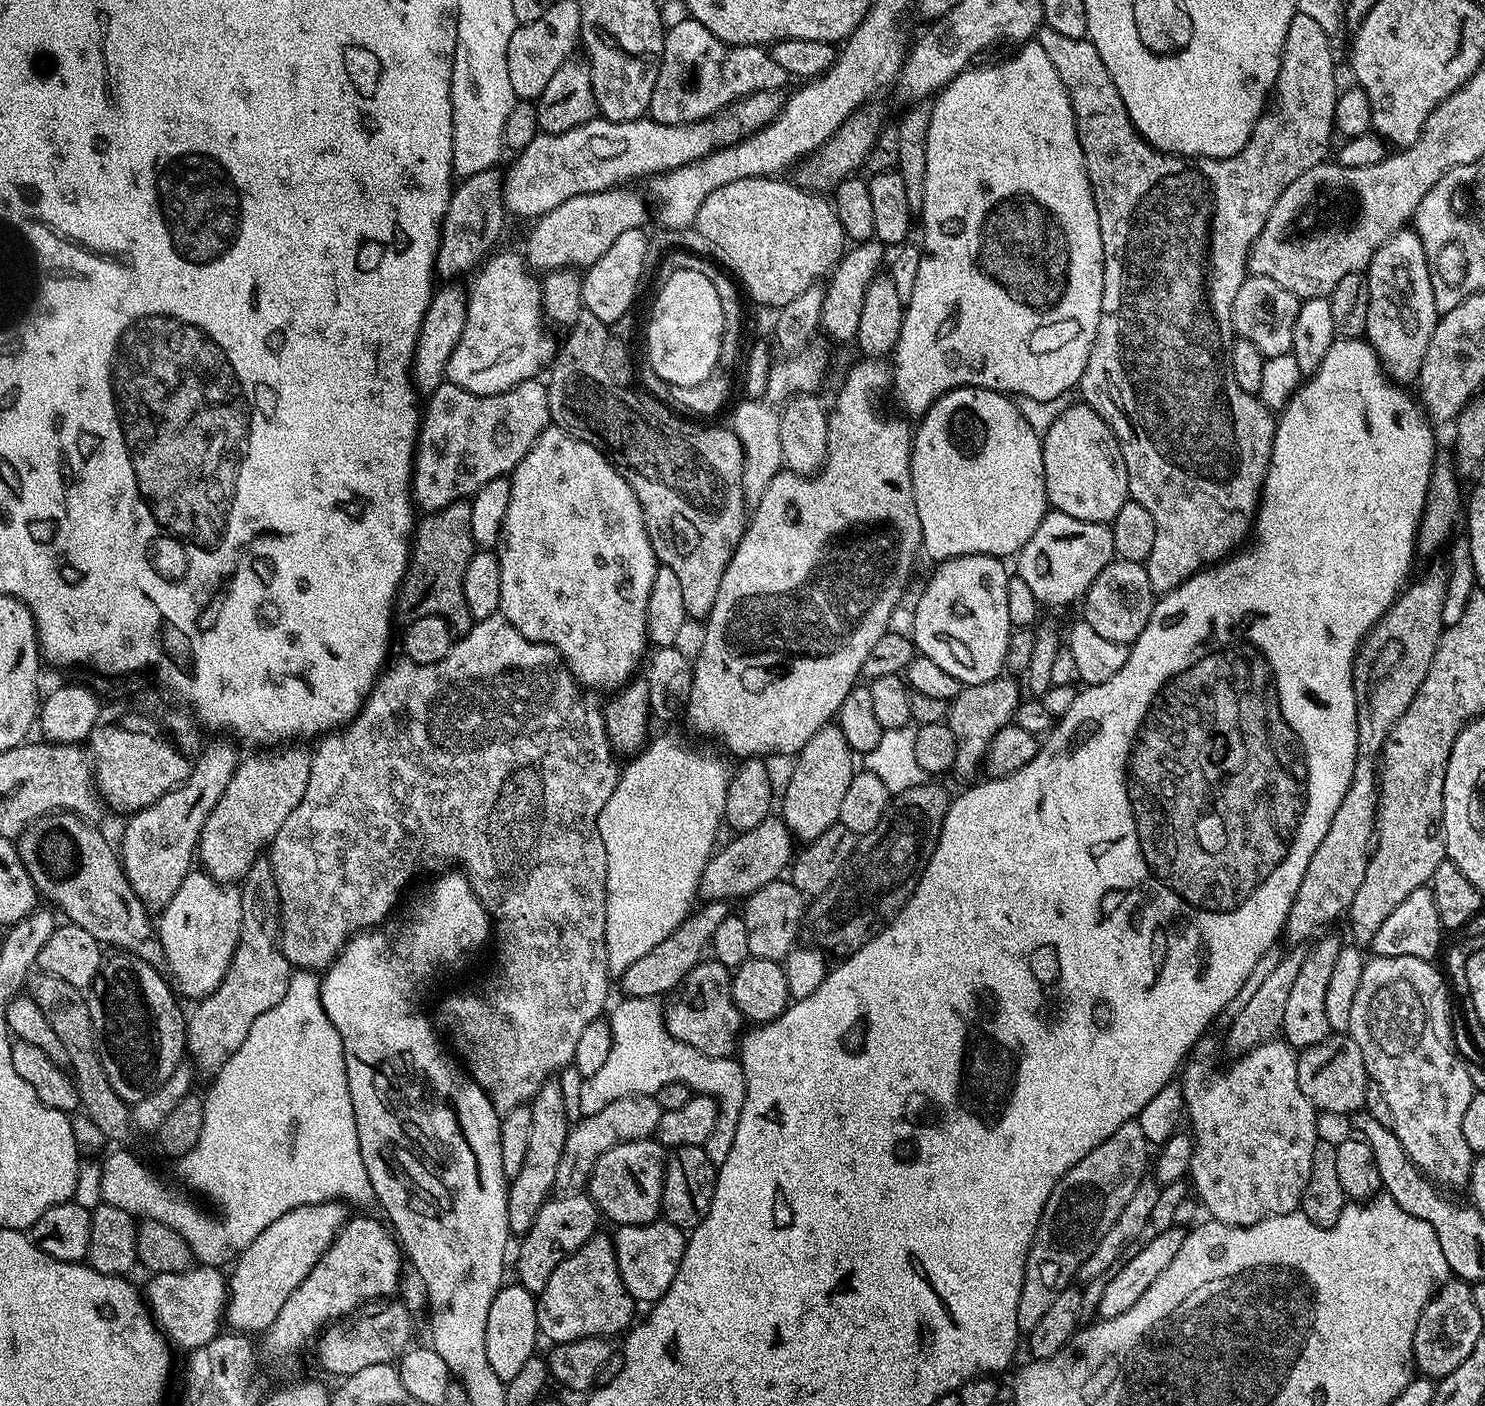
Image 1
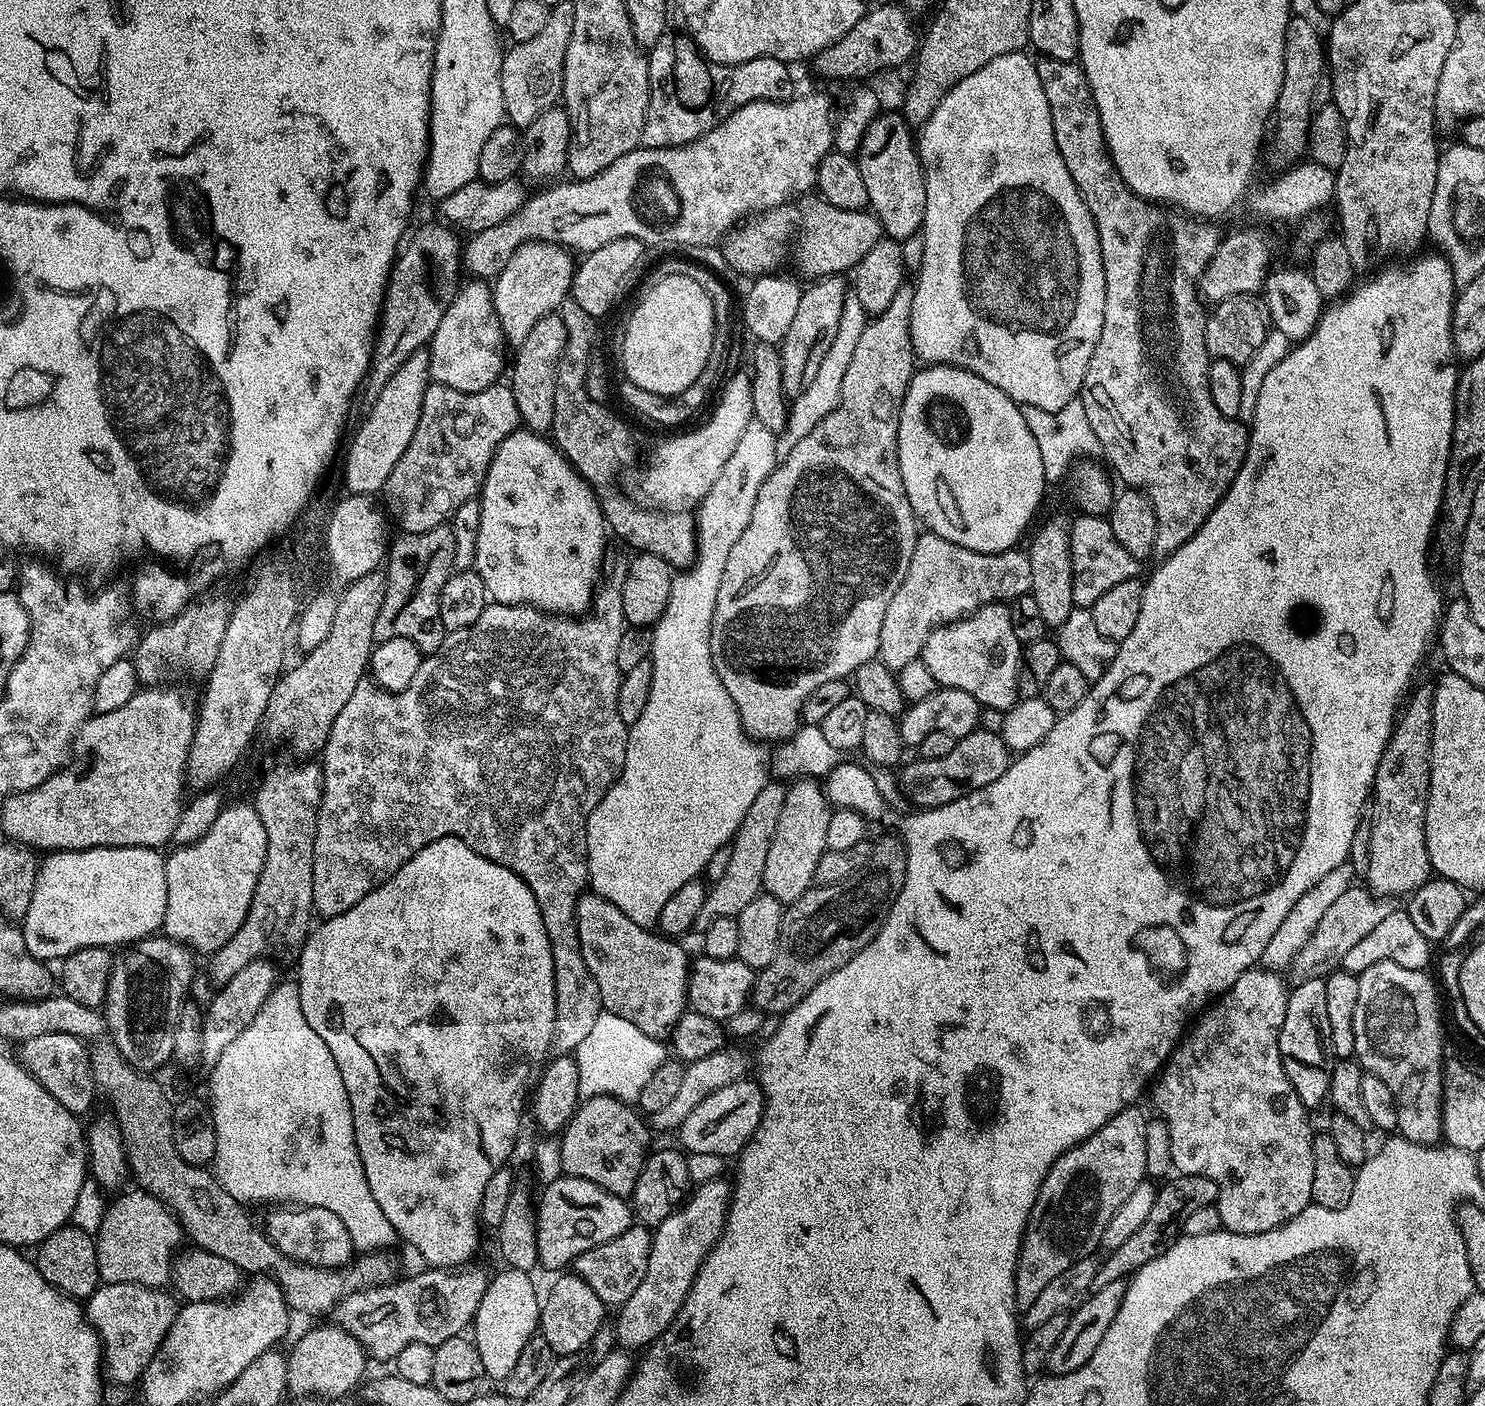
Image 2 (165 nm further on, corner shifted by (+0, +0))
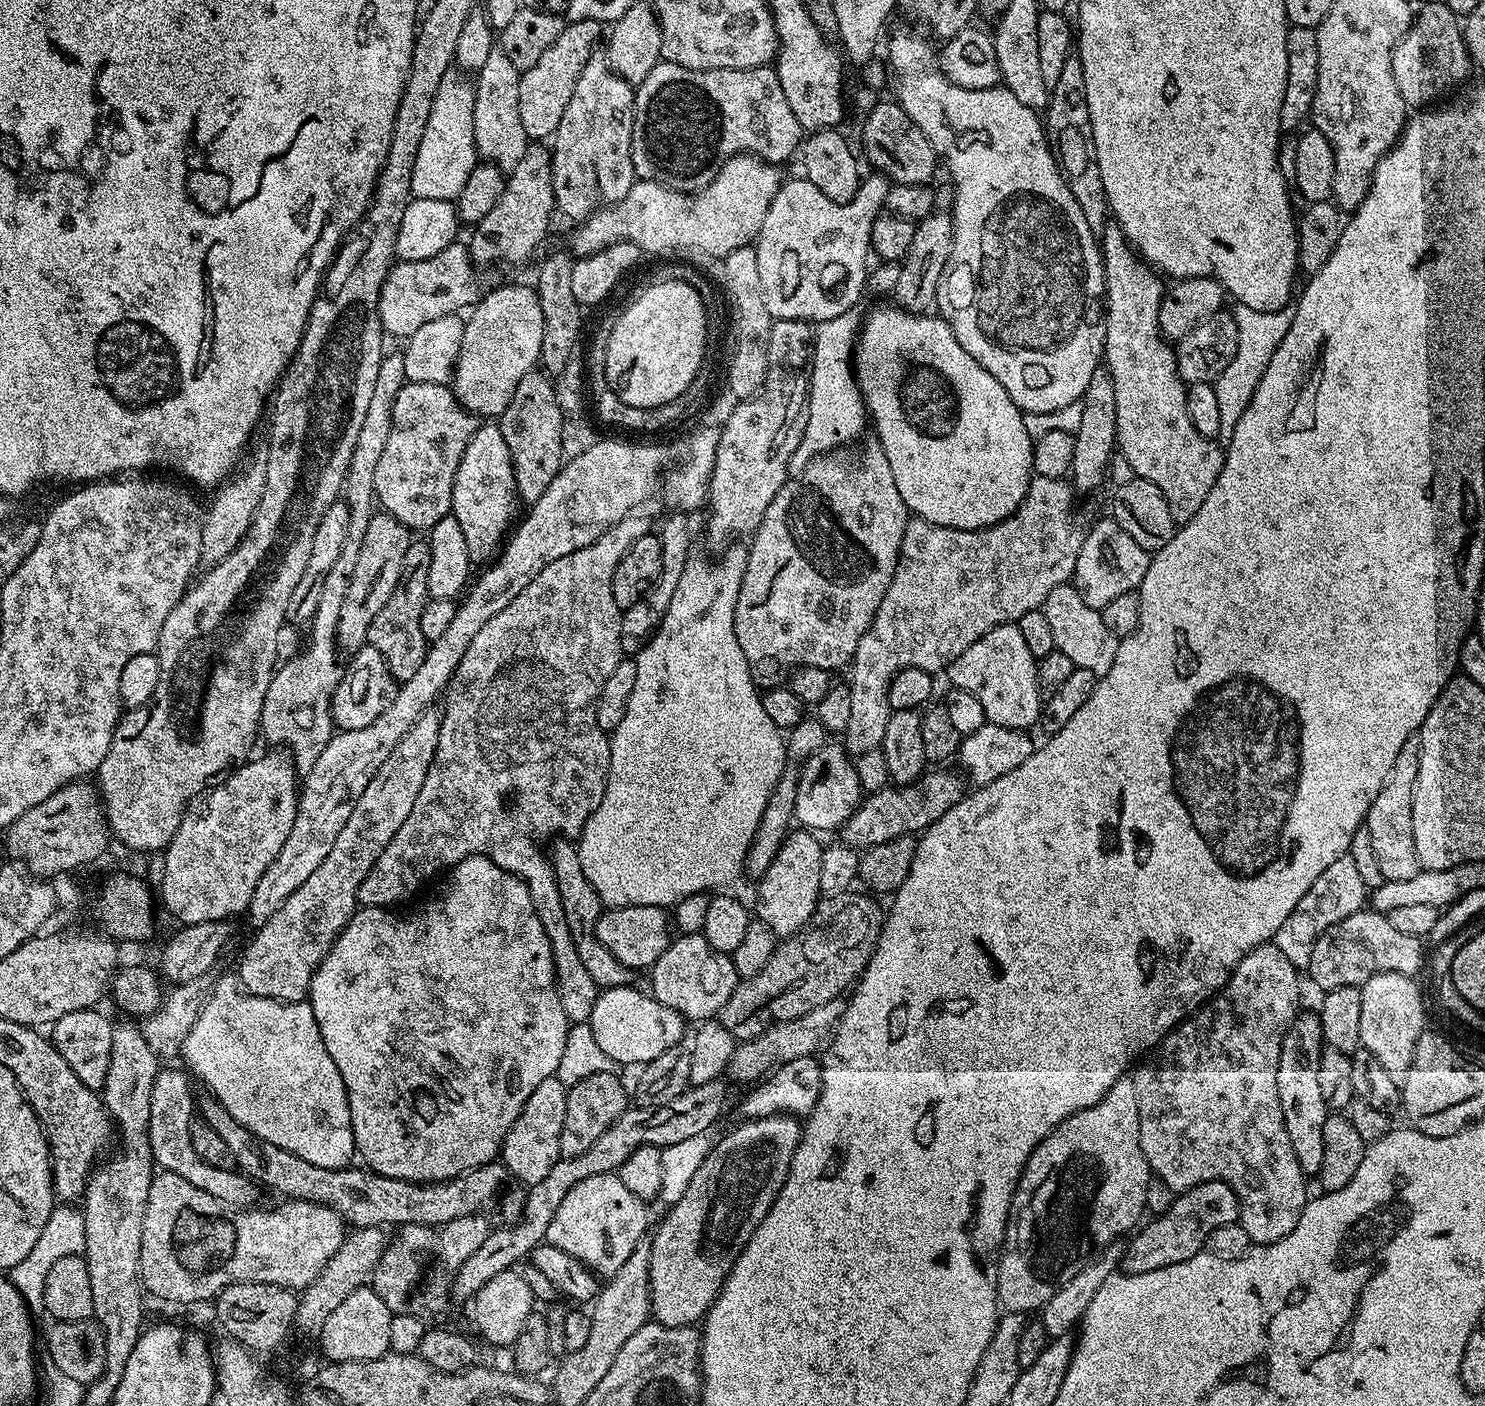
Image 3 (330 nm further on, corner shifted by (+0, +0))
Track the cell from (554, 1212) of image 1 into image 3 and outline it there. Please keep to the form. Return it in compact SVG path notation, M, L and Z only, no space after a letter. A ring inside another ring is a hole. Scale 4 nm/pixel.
M611 1172L594 1174L594 1178L586 1178L586 1182L578 1182L578 1186L574 1186L570 1194L562 1198L562 1206L558 1206L558 1211L548 1227L547 1243L558 1246L558 1250L578 1258L584 1264L595 1266L601 1277L613 1276L622 1266L622 1262L626 1262L626 1258L630 1258L630 1254L634 1254L634 1250L645 1239L648 1212L644 1208L647 1208L645 1201L630 1194L629 1188L622 1186L619 1175Z

